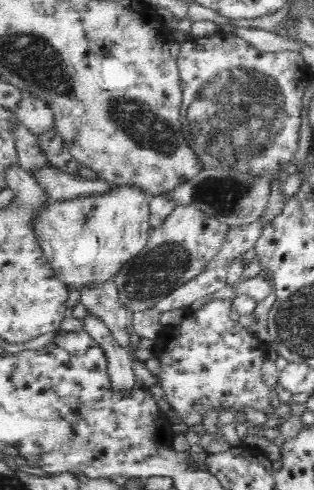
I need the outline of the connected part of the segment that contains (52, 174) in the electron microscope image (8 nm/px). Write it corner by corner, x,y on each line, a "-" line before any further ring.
55,167
38,170
32,175
38,179
38,183
46,189
46,193
53,201
68,201
80,196
106,194
116,187
110,186
104,179
87,180
78,174
67,173

